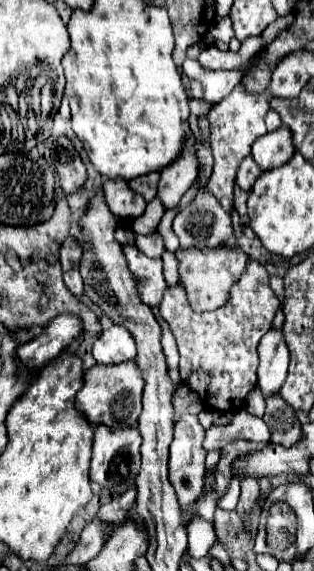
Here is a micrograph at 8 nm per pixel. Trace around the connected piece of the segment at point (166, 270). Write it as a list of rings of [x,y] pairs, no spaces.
[[[165,251],[162,256],[163,273],[168,287],[175,286],[179,282],[178,260],[175,253]]]

